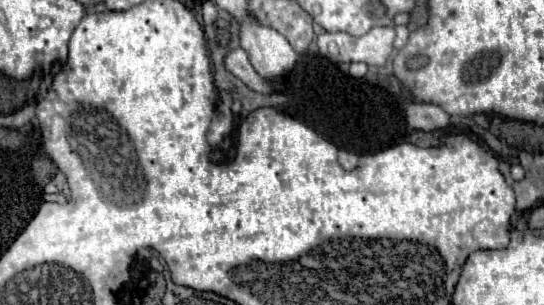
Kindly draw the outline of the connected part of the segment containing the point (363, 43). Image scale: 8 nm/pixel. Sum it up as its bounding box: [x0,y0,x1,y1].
[318,28,394,66]

